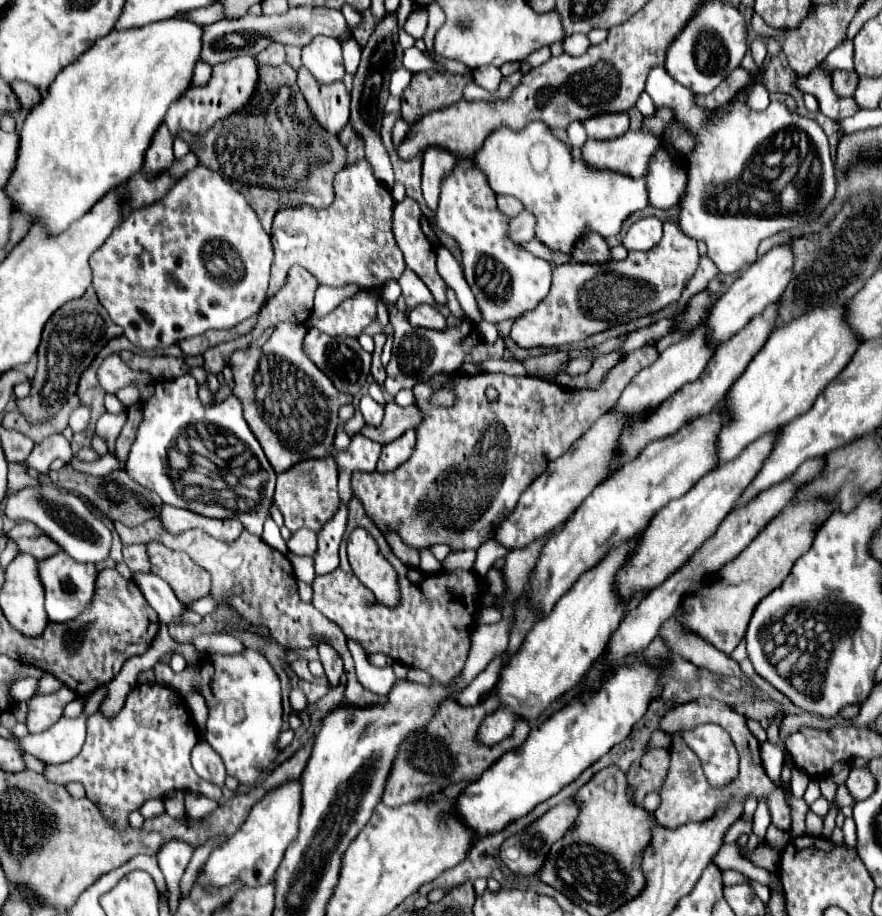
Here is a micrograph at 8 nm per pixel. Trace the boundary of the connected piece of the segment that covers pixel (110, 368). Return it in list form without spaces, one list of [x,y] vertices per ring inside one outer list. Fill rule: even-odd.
[[[117,353],[109,355],[101,363],[101,367],[97,371],[97,379],[107,393],[117,393],[119,389],[123,389],[129,383],[139,385],[141,401],[145,401],[145,397],[149,397],[149,393],[153,393],[153,377],[149,377],[145,371],[131,371]]]

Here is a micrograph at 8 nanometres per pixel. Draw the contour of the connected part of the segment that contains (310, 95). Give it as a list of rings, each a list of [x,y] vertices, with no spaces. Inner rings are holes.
[[[305,67],[297,69],[297,85],[315,121],[331,135],[337,135],[349,115],[349,91],[341,81],[323,85]]]

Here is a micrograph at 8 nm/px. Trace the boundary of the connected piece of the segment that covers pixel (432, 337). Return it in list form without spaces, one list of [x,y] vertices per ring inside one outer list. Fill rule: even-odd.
[[[389,307],[387,311],[389,311],[389,321],[395,329],[393,353],[391,353],[391,361],[387,365],[387,379],[385,379],[385,391],[389,395],[395,395],[403,387],[411,389],[417,381],[429,381],[429,377],[433,373],[441,373],[447,369],[461,369],[465,355],[471,353],[471,349],[481,343],[481,335],[473,327],[469,331],[465,331],[459,325],[443,329],[443,331],[411,327],[405,313],[399,313],[395,307]],[[415,371],[423,371],[423,373],[419,377],[415,377]]]

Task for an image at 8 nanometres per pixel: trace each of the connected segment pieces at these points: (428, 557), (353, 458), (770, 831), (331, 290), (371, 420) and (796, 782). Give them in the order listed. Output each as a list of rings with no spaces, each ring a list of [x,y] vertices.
[[[421,549],[421,571],[427,575],[435,575],[439,571],[439,561],[429,553],[429,549]]]
[[[357,433],[351,437],[351,445],[345,451],[333,451],[333,457],[339,465],[339,493],[341,501],[349,505],[353,499],[353,489],[351,489],[351,475],[355,471],[367,471],[373,473],[375,465],[379,461],[383,445],[365,437],[363,433]]]
[[[771,824],[767,829],[765,840],[771,846],[782,850],[791,840],[791,836],[788,832],[780,830]]]
[[[343,285],[343,287],[319,287],[315,291],[315,301],[317,301],[317,317],[325,317],[331,313],[345,297],[351,297],[353,293],[359,293],[361,287],[357,285]]]
[[[369,395],[361,397],[359,409],[361,409],[367,425],[371,425],[371,427],[379,427],[381,425],[381,421],[383,421],[383,407],[379,403],[375,403]]]
[[[793,769],[793,777],[791,777],[791,793],[795,799],[801,799],[805,789],[809,785],[809,775],[801,773],[799,769]]]

